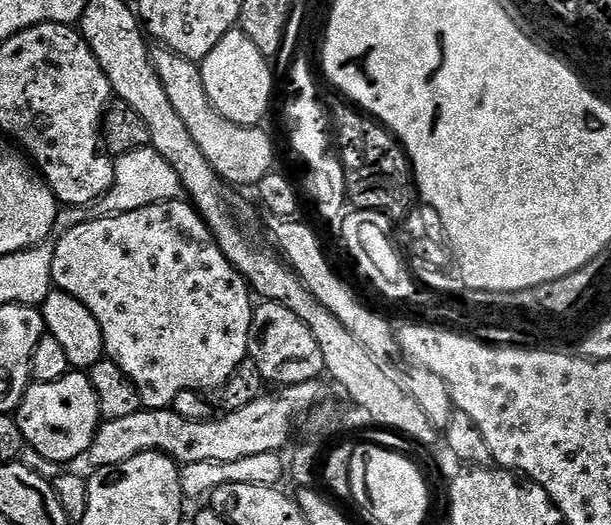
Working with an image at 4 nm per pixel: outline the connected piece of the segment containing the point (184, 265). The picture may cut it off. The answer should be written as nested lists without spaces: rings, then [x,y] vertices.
[[[187,201],[170,203],[154,203],[141,209],[133,209],[129,213],[121,213],[110,217],[91,217],[87,222],[71,227],[58,236],[59,244],[53,247],[53,265],[51,277],[58,290],[77,297],[97,317],[97,325],[101,325],[103,334],[103,350],[106,358],[114,361],[130,379],[135,382],[143,407],[148,411],[162,411],[170,408],[171,403],[182,391],[215,391],[223,387],[235,375],[235,370],[248,358],[249,333],[251,332],[251,316],[253,314],[253,292],[247,286],[246,279],[236,271],[235,267],[221,253],[211,228],[207,226],[194,206]]]

